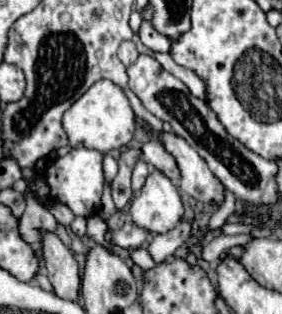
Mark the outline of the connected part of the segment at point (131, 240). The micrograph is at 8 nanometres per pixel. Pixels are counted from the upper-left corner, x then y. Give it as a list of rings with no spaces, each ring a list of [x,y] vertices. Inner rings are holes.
[[[127,220],[123,228],[111,232],[111,244],[121,246],[125,250],[133,250],[133,248],[143,246],[143,242],[147,238],[149,238],[149,232],[143,232],[143,228],[137,228],[135,224],[131,224],[131,220]]]

